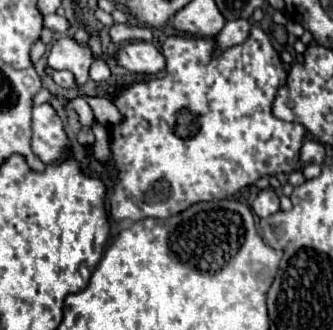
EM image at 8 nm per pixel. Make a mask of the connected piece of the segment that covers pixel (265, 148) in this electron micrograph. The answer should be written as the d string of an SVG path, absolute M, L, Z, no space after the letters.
M253 26L249 38L243 44L225 48L219 56L215 54L215 40L213 38L199 38L199 36L169 36L165 40L163 46L165 58L167 58L167 74L161 78L153 78L147 82L137 82L129 88L115 88L115 86L107 86L107 92L111 96L117 96L115 106L121 110L123 114L123 122L111 126L111 150L115 154L115 166L119 170L119 176L113 182L113 188L109 192L109 204L111 204L111 216L115 220L121 218L131 218L131 220L143 220L143 218L169 218L185 208L189 208L195 202L203 202L203 200L223 200L233 196L235 192L239 192L245 186L255 184L259 178L263 176L273 176L279 172L293 172L299 168L299 150L303 146L305 140L305 128L301 124L295 122L283 122L277 120L271 112L271 104L275 102L275 92L279 90L279 86L283 86L287 82L287 72L283 68L283 64L279 62L279 54L273 48L269 36Z

